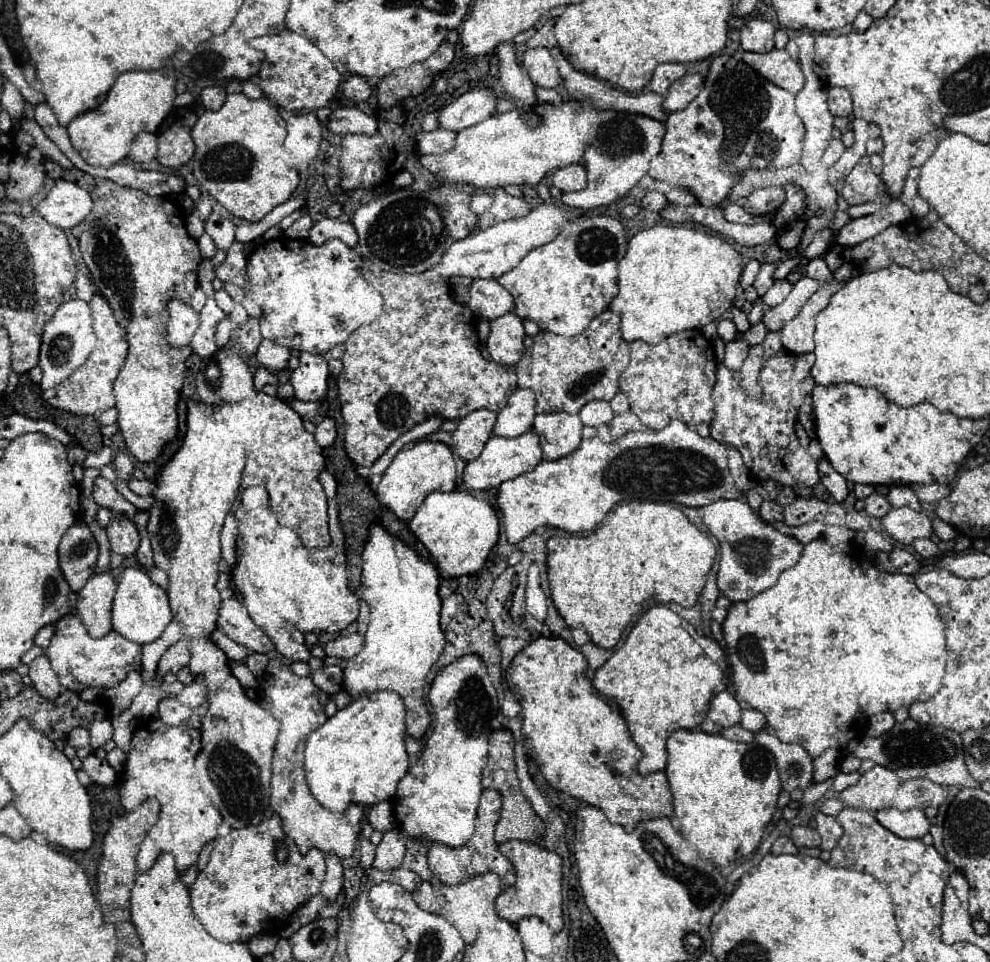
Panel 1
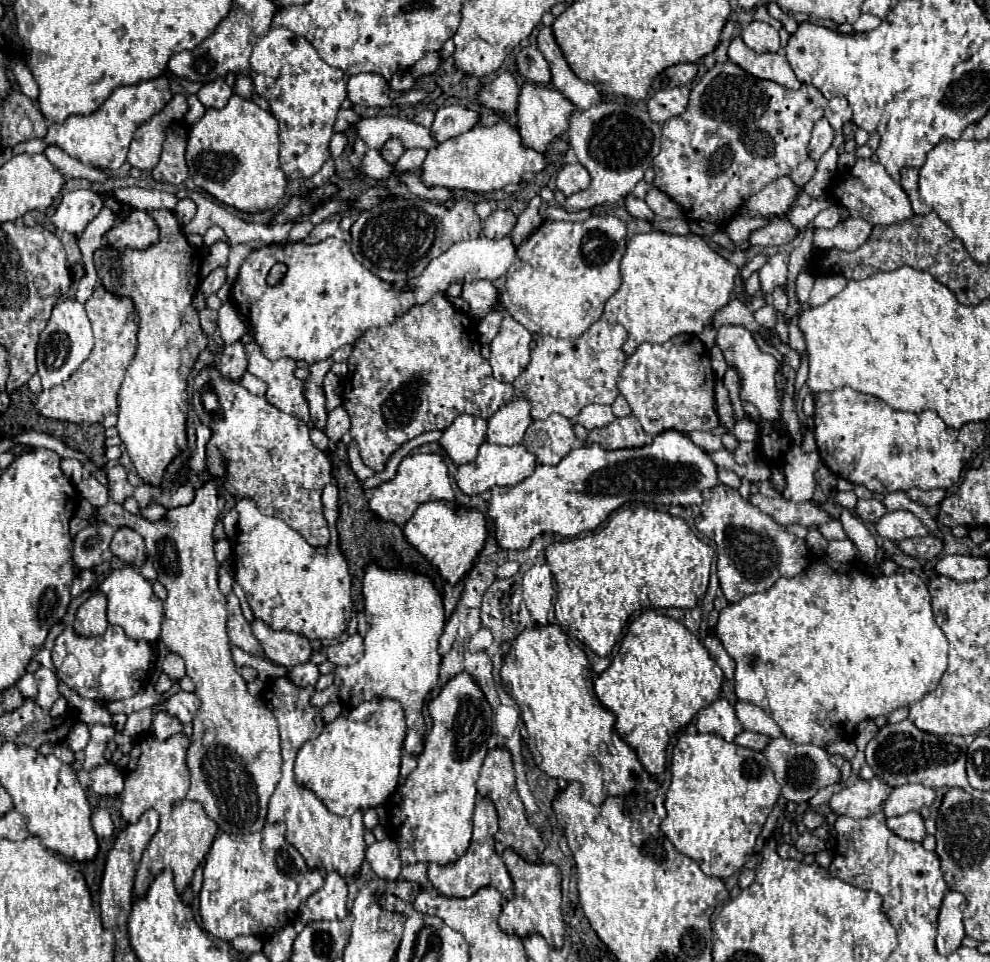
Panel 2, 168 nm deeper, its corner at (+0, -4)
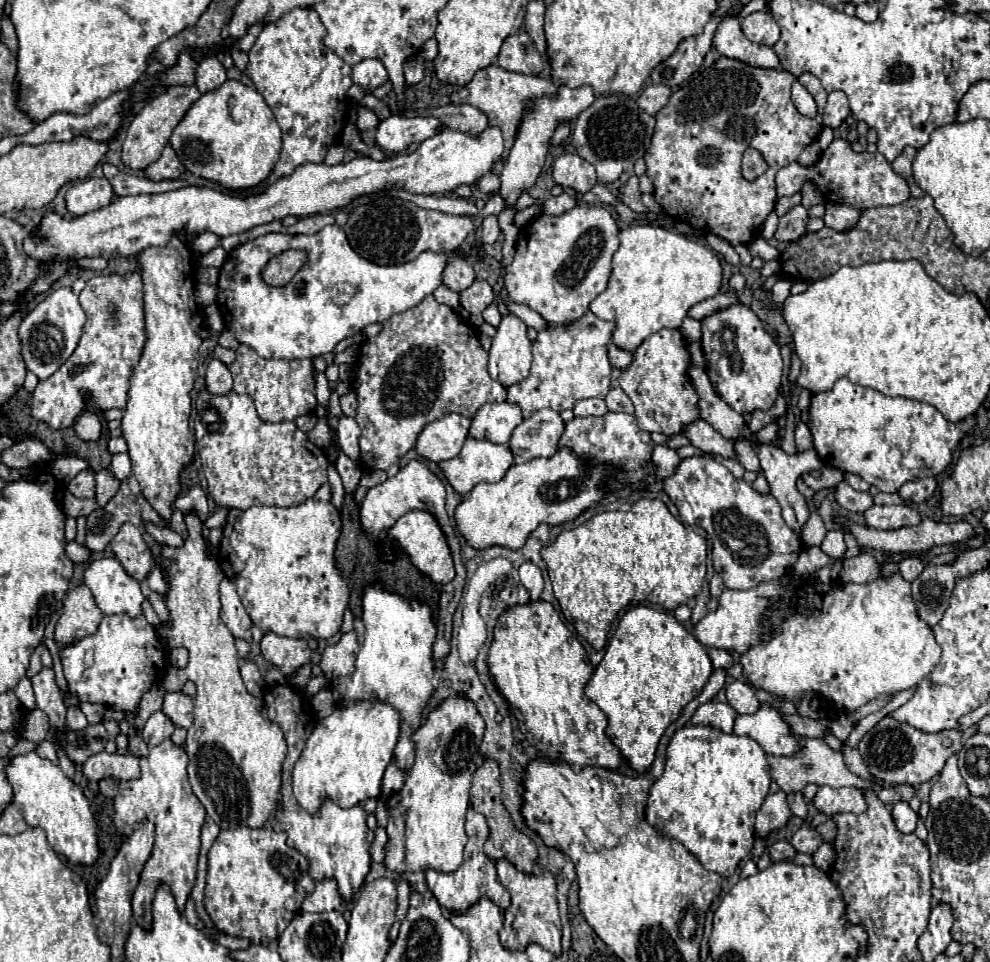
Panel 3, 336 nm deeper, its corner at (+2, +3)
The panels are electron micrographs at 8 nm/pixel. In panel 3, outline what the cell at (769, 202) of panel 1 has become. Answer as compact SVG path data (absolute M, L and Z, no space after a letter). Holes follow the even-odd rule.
M834 138L832 144L822 152L822 156L816 164L802 166L798 162L792 162L776 172L778 196L796 194L796 190L800 190L806 182L816 184L828 202L848 204L860 212L868 210L868 208L876 208L876 206L902 204L910 198L910 188L908 188L906 180L892 170L892 164L880 152L858 154L852 150L850 142L846 142L844 138Z

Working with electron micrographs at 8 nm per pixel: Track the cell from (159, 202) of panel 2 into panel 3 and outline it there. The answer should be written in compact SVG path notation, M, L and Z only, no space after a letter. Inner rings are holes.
M86 178L66 192L66 208L70 214L82 216L108 206L112 196L114 190L106 178Z

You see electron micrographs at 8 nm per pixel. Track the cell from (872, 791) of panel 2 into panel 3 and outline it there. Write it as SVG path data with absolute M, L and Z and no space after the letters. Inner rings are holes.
M822 786L816 796L812 798L812 804L818 812L824 812L826 816L834 816L838 812L864 812L868 808L864 794L860 788L830 788Z

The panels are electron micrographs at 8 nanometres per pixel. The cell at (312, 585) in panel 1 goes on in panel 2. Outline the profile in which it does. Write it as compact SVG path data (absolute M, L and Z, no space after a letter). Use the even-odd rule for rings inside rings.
M328 483L322 493L322 503L324 503L324 515L330 523L332 539L328 549L324 547L312 547L308 545L302 535L298 535L294 529L290 529L284 521L276 517L266 517L258 511L256 503L248 497L236 501L236 511L240 515L238 519L238 535L236 535L236 549L234 549L234 559L236 559L236 579L242 585L246 599L254 611L256 619L266 621L270 627L278 631L292 631L300 633L308 639L338 639L346 627L348 619L352 613L352 595L350 595L350 573L346 559L340 551L338 531L336 531L336 519L338 519L338 487L334 483Z

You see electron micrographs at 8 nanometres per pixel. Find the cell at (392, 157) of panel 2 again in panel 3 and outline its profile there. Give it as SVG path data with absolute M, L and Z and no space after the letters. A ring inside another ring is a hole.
M390 116L382 120L376 128L376 144L382 150L402 154L412 142L424 142L434 136L442 126L436 118L402 118Z

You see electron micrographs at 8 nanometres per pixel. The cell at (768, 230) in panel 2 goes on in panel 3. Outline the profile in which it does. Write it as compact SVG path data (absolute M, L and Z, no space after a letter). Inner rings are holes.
M798 204L790 212L786 212L780 218L780 226L776 230L776 240L780 242L794 242L806 232L806 222L808 222L808 210Z

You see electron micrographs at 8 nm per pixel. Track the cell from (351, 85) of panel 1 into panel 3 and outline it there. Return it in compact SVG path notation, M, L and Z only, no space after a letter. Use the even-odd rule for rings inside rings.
M376 58L362 60L356 66L352 66L352 80L354 84L360 84L364 90L374 90L388 82L388 72L384 64Z

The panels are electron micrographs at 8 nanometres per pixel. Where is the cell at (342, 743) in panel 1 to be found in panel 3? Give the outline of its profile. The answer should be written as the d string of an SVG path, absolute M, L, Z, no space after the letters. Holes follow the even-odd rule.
M364 700L350 708L334 710L328 718L322 718L294 766L294 796L298 804L306 812L318 814L326 798L342 808L350 808L380 796L382 776L398 740L398 726L398 712L390 704L376 700Z

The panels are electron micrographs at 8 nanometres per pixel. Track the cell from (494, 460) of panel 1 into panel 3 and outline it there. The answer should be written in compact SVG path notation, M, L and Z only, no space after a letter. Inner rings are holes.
M466 438L462 452L438 466L454 492L464 498L478 482L498 482L512 462L514 456L508 446L492 444L490 440Z

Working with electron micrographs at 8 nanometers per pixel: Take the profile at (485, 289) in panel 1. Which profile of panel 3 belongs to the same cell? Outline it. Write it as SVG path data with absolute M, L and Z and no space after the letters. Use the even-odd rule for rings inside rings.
M452 256L448 258L446 262L446 268L444 268L444 274L442 274L442 284L454 292L462 292L464 288L468 288L472 282L474 282L474 268L458 258L458 256Z

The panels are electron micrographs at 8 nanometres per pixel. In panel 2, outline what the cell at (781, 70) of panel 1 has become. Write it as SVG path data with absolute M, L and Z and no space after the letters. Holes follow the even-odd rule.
M738 37L732 41L728 49L728 57L732 63L740 65L744 71L758 79L774 81L788 89L798 89L802 83L796 79L794 71L790 69L790 63L780 53L754 53L744 45L744 41Z

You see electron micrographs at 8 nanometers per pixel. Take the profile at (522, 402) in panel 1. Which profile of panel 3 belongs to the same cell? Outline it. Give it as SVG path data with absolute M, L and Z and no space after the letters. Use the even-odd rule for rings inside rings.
M484 404L470 424L470 438L490 440L494 444L508 444L512 430L522 422L522 412L516 404Z

